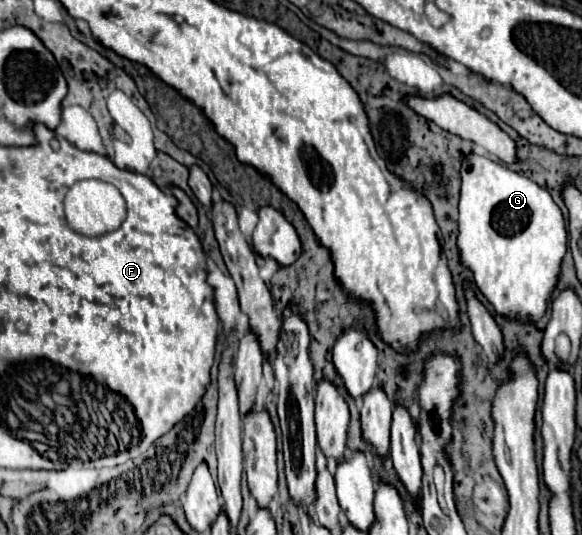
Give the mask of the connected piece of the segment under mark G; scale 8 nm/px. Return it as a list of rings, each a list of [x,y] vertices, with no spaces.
[[[470,153],[462,163],[462,191],[458,203],[458,251],[460,263],[474,275],[474,283],[480,293],[490,301],[494,311],[502,317],[522,323],[540,321],[548,309],[550,295],[556,289],[560,277],[560,265],[566,255],[566,223],[560,207],[552,195],[530,181],[528,177],[508,169],[506,165],[488,157]]]

